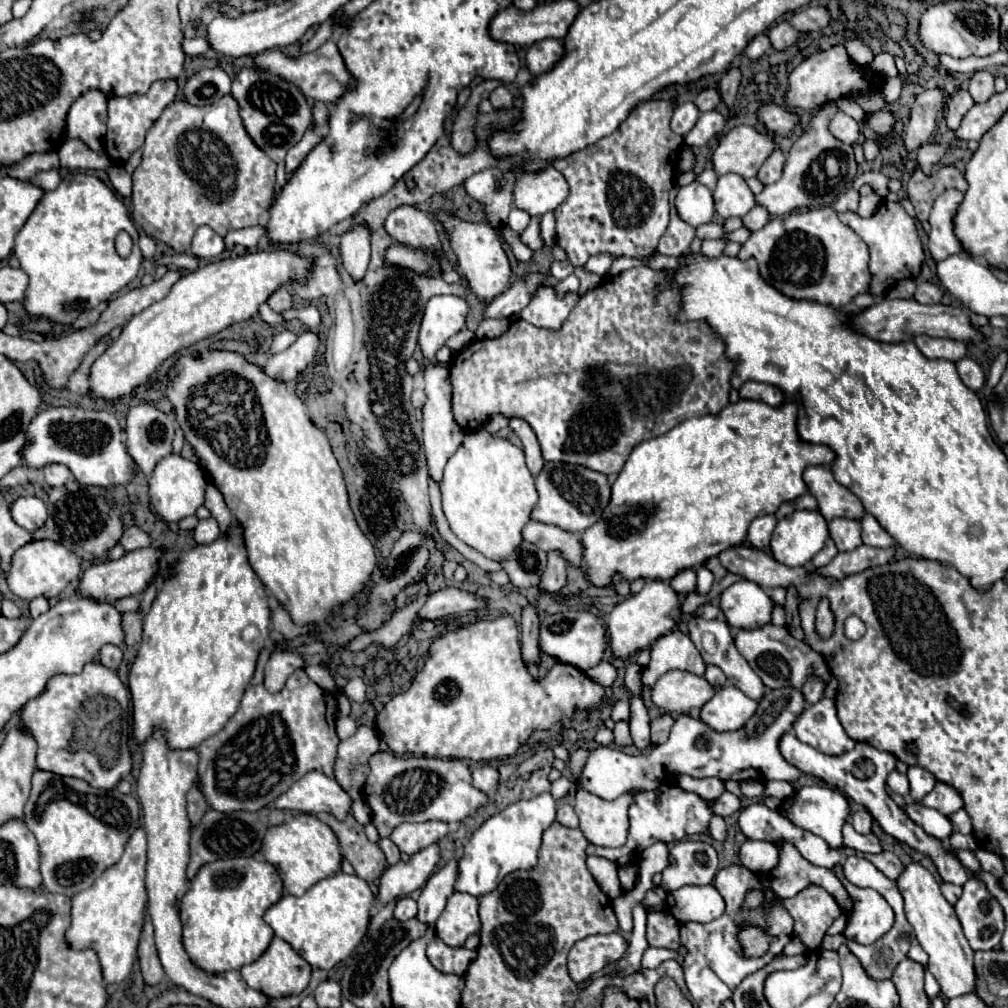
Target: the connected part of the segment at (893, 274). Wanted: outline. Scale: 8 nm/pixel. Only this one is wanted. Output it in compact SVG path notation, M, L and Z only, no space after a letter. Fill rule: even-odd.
M884 201L878 211L864 219L854 211L844 211L838 213L840 221L844 225L848 225L866 245L870 251L870 273L872 273L872 281L870 281L870 293L876 297L882 297L888 287L892 287L894 283L908 279L908 277L918 277L920 273L920 265L926 259L924 249L922 249L922 241L918 237L918 229L916 229L916 221L914 217L910 217L904 207L900 203L890 203Z

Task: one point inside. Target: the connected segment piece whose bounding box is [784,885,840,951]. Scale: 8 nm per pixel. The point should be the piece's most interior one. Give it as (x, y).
(814, 910)

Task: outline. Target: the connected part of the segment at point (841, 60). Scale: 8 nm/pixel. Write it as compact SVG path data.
M836 45L820 55L812 55L806 59L806 63L798 65L790 73L790 89L786 93L788 105L792 107L804 107L804 109L814 109L818 105L824 105L826 101L834 101L838 97L850 95L850 93L868 93L876 85L876 79L868 79L862 75L862 71L854 69L848 63L848 53L842 45Z

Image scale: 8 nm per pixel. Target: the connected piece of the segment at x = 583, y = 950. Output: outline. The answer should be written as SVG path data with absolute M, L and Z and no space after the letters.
M620 933L580 939L568 953L568 973L576 983L584 983L606 965L616 962L626 949L627 941Z

